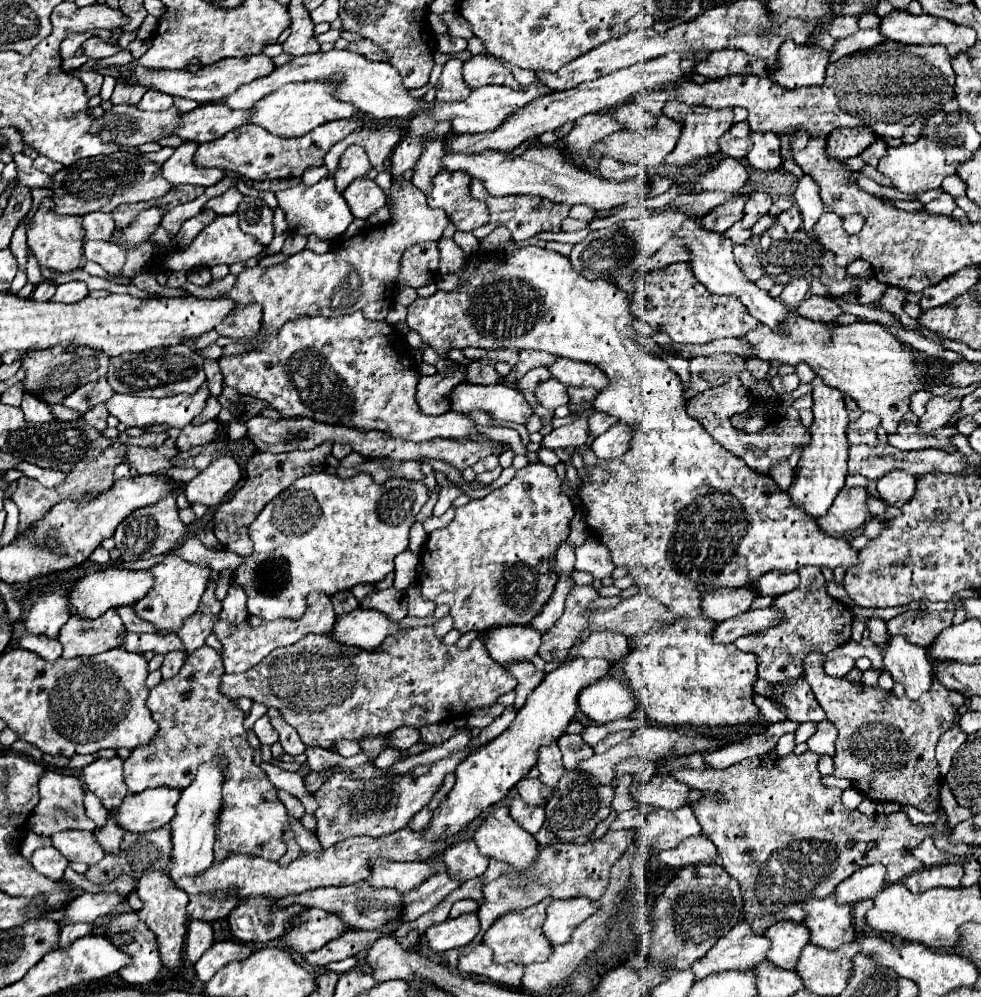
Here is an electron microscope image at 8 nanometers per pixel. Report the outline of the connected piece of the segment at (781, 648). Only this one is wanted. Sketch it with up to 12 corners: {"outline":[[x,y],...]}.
{"outline":[[818,567],[774,607],[790,617],[740,637],[772,683],[798,679],[808,651],[850,641],[852,611]]}

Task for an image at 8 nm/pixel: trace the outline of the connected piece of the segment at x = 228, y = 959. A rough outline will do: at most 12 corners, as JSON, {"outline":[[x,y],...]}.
{"outline":[[218,941],[196,961],[200,981],[232,961],[242,961],[252,947],[240,941]]}

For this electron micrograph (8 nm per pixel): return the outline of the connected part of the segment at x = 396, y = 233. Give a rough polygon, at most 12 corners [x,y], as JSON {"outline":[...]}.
{"outline":[[392,179],[392,221],[330,253],[244,269],[226,295],[262,307],[260,349],[300,317],[384,321],[404,249],[440,239],[442,209]]}

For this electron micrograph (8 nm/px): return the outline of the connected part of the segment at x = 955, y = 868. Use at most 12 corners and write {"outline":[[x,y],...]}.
{"outline":[[960,863],[924,867],[904,883],[912,893],[958,887]]}

